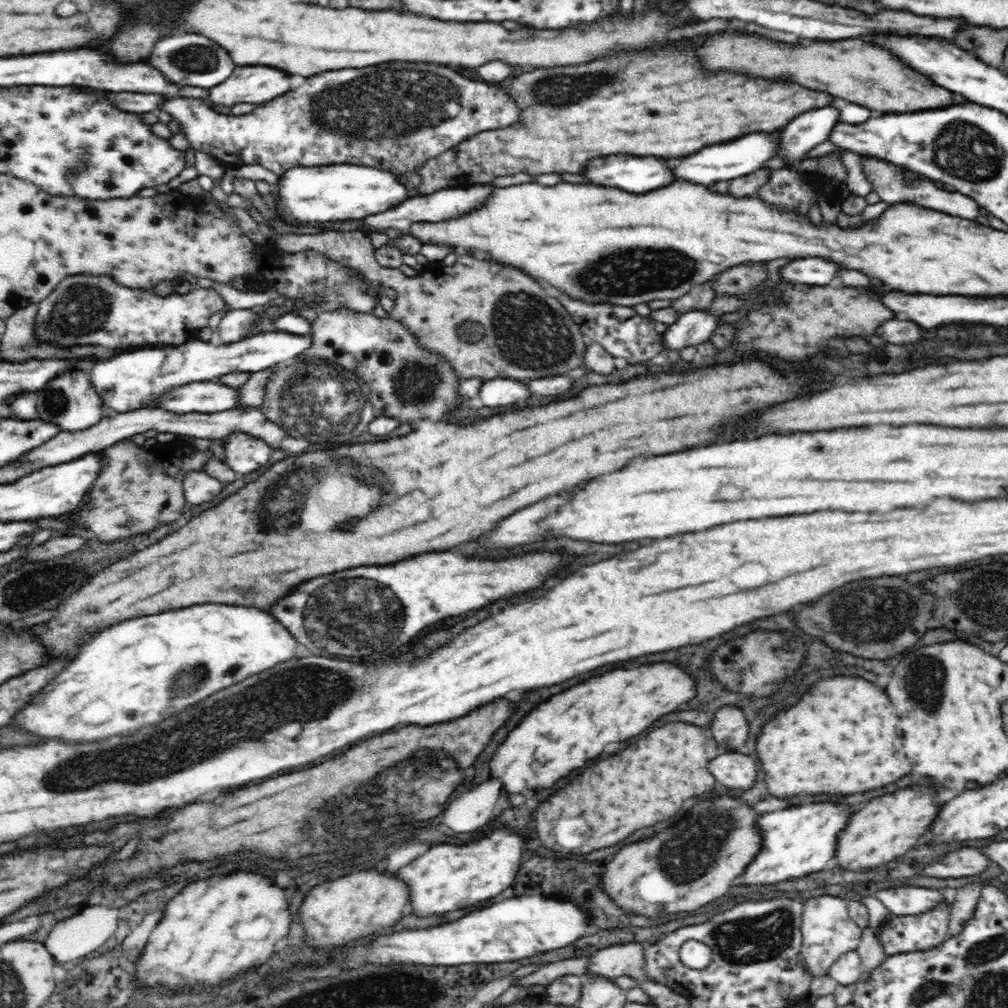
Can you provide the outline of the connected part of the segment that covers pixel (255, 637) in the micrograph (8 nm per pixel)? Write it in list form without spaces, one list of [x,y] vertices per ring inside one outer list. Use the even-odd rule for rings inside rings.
[[[198,604],[162,614],[132,618],[128,622],[106,628],[104,632],[94,636],[90,644],[82,646],[80,654],[74,656],[29,705],[14,714],[12,726],[16,728],[16,732],[22,730],[34,734],[40,740],[58,738],[66,740],[68,744],[100,742],[110,736],[126,736],[138,732],[144,726],[158,724],[162,722],[162,718],[166,720],[182,712],[184,708],[208,698],[210,694],[242,682],[248,676],[268,670],[278,662],[286,662],[294,656],[294,636],[272,616],[256,608]]]

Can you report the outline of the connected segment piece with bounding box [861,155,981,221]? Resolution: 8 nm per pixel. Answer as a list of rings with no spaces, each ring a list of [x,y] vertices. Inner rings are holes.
[[[862,155],[862,171],[866,175],[866,179],[871,182],[873,191],[878,194],[880,201],[887,203],[889,206],[897,203],[916,204],[930,210],[938,210],[945,214],[955,217],[976,221],[976,217],[980,215],[980,206],[965,194],[959,191],[945,187],[940,189],[934,185],[934,181],[928,180],[907,180],[905,170],[888,161],[882,161],[874,156]]]

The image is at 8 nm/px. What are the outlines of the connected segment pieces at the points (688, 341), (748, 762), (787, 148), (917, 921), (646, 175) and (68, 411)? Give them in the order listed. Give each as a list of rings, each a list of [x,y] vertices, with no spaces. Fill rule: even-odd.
[[[706,310],[690,311],[681,314],[676,322],[668,325],[667,330],[661,334],[661,344],[667,350],[682,350],[686,346],[696,346],[696,344],[702,344],[710,340],[710,336],[714,332],[714,329],[719,326],[719,317],[712,315]]]
[[[720,754],[714,758],[708,766],[708,770],[716,776],[720,784],[724,784],[730,790],[748,790],[756,782],[758,768],[754,760],[746,754]]]
[[[832,103],[824,108],[808,110],[779,129],[778,158],[798,161],[816,146],[826,142],[831,130],[840,122],[839,110]]]
[[[944,902],[922,914],[890,915],[877,931],[877,938],[887,955],[934,948],[950,937],[950,911],[951,905]]]
[[[624,154],[594,158],[594,162],[586,164],[582,176],[590,185],[622,188],[632,194],[650,192],[674,182],[674,175],[666,162],[658,158],[634,158]]]
[[[73,369],[58,374],[48,385],[37,390],[38,419],[58,426],[60,431],[78,432],[86,430],[104,418],[104,404],[94,390],[89,376],[83,371]]]

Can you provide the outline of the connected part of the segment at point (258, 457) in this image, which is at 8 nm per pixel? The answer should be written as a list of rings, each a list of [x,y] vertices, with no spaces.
[[[243,432],[228,434],[222,446],[225,450],[224,463],[240,475],[250,474],[264,466],[274,451],[263,440]]]

